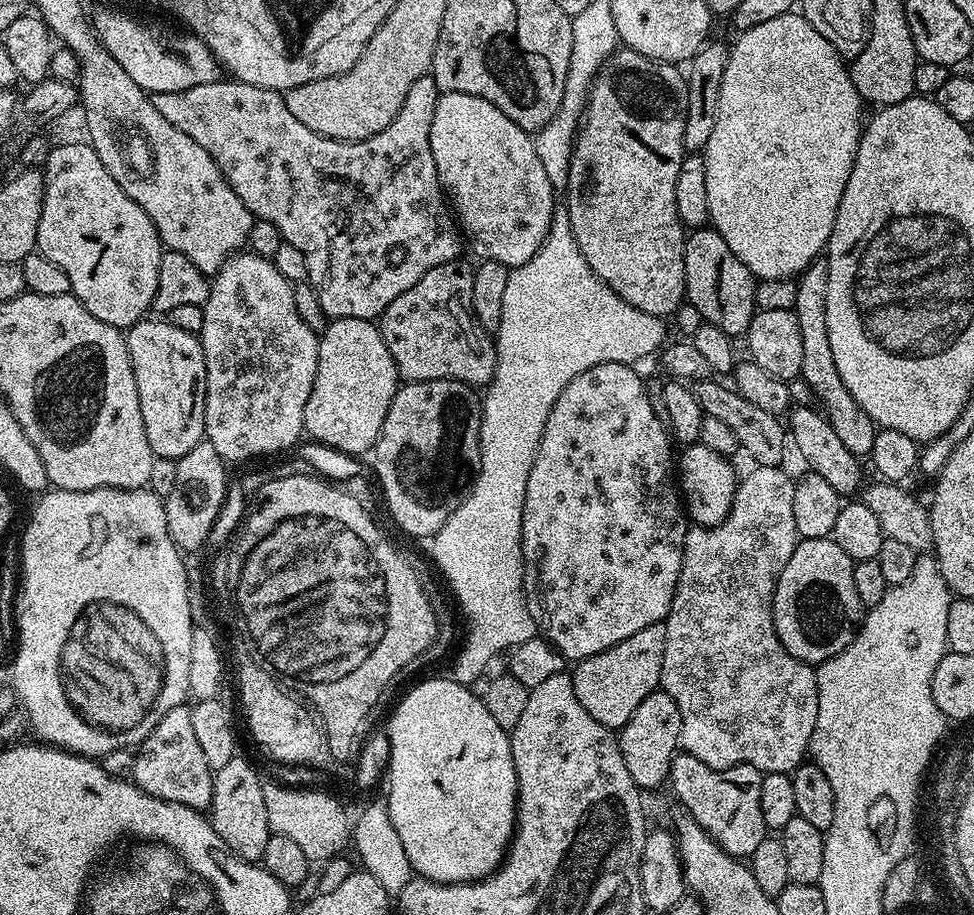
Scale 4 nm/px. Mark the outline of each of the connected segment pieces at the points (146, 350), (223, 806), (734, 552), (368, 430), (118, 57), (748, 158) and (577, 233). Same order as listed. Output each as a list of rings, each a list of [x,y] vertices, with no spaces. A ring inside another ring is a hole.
[[[145,318],[127,329],[128,353],[134,370],[134,382],[138,386],[138,406],[142,406],[146,442],[150,442],[153,457],[177,461],[205,439],[206,362],[200,341],[193,333],[168,323],[167,319],[152,319]]]
[[[237,754],[220,768],[215,769],[212,781],[212,807],[208,816],[215,833],[222,838],[229,851],[244,861],[259,863],[265,854],[266,842],[272,835],[268,827],[263,798],[263,781],[255,768]]]
[[[759,466],[751,469],[739,477],[736,493],[732,499],[732,505],[728,511],[728,517],[712,528],[699,526],[689,527],[684,536],[684,553],[682,554],[682,570],[676,583],[674,602],[668,611],[668,619],[664,621],[666,626],[666,650],[662,658],[662,674],[660,675],[660,688],[674,702],[678,702],[678,714],[682,714],[682,734],[680,735],[680,748],[689,752],[698,762],[706,762],[711,768],[733,768],[739,764],[749,764],[761,772],[795,772],[796,767],[805,763],[810,752],[812,735],[814,734],[814,722],[818,722],[818,682],[816,681],[816,668],[811,664],[804,664],[798,658],[794,658],[782,646],[778,634],[774,630],[774,618],[772,617],[772,599],[778,578],[790,562],[790,554],[794,554],[798,537],[794,526],[794,480],[788,477],[783,467],[762,468]]]
[[[332,320],[328,327],[319,333],[319,337],[318,370],[314,374],[310,398],[306,402],[303,431],[317,444],[325,444],[326,447],[337,448],[351,456],[359,457],[362,454],[360,452],[367,453],[375,445],[382,430],[382,422],[390,410],[393,398],[396,397],[398,377],[394,358],[390,358],[390,350],[386,350],[386,342],[380,329],[371,320]]]
[[[100,8],[94,12],[94,27],[100,44],[138,82],[145,92],[177,92],[190,90],[190,86],[206,86],[221,79],[222,65],[216,55],[187,30],[171,32],[156,24],[147,24],[128,12],[115,12],[112,8]]]
[[[799,11],[783,12],[778,14],[778,18],[770,18],[770,22],[761,22],[753,28],[743,29],[739,35],[736,41],[731,41],[728,50],[728,61],[718,90],[718,118],[714,122],[714,131],[710,134],[710,142],[706,142],[702,153],[706,166],[706,198],[710,202],[708,219],[711,227],[726,242],[726,246],[734,250],[734,254],[751,270],[753,276],[760,280],[787,280],[799,277],[825,251],[834,230],[838,202],[842,202],[842,190],[846,190],[846,182],[850,178],[850,170],[854,166],[854,158],[860,145],[862,101],[852,81],[849,65]]]
[[[617,47],[592,82],[586,111],[572,146],[572,166],[566,189],[570,230],[590,270],[594,270],[596,277],[606,282],[614,294],[630,302],[630,306],[661,318],[671,317],[686,300],[686,229],[674,206],[674,182],[678,182],[686,155],[684,115],[688,105],[688,82],[680,70],[677,65],[664,64],[629,48]]]

